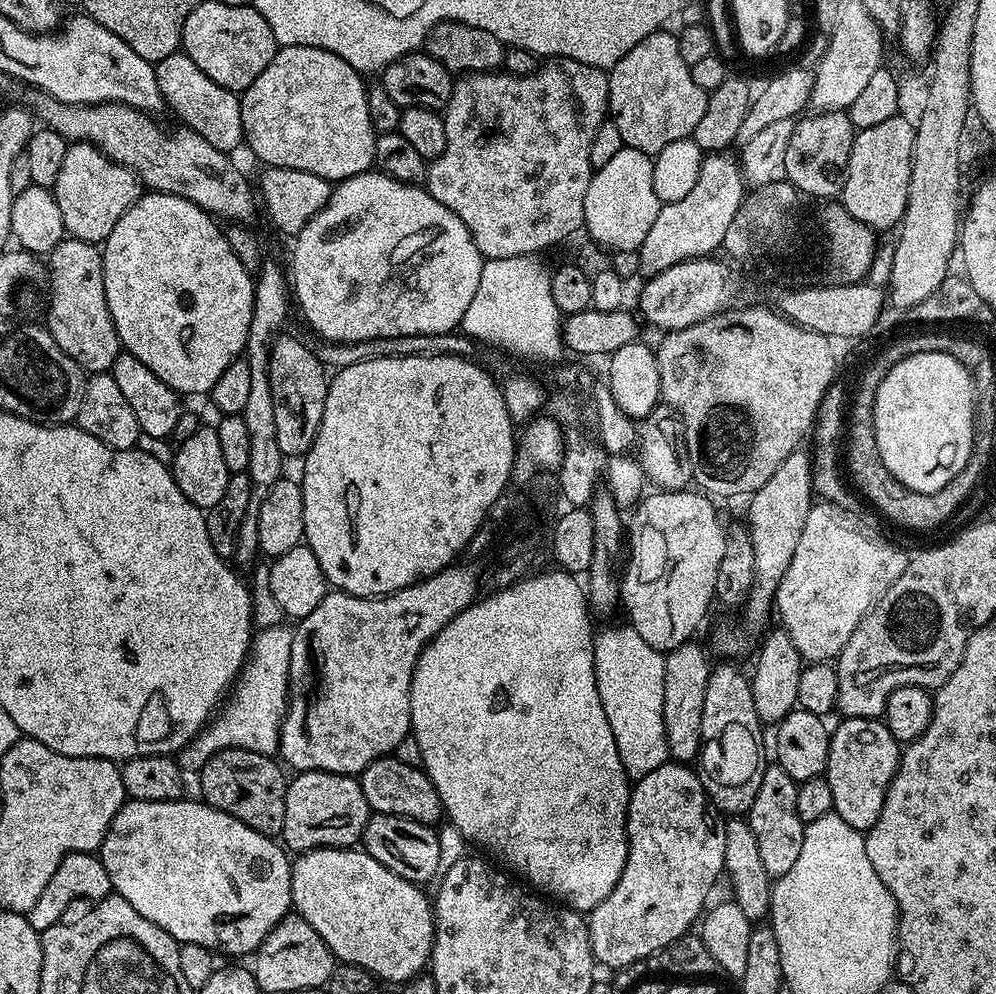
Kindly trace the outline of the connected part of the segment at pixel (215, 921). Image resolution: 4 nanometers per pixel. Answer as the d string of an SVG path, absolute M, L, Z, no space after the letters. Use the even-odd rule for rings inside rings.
M131 798L125 799L123 806L118 810L118 814L114 814L106 830L106 838L98 853L100 861L102 866L106 866L106 874L110 874L113 893L126 898L126 902L130 902L130 906L134 906L134 910L138 910L142 918L154 922L154 926L169 932L181 945L196 943L208 948L213 954L225 952L228 956L251 957L266 938L266 934L270 934L272 927L283 916L289 915L292 908L292 865L289 853L273 837L263 836L258 830L250 830L246 822L238 822L238 818L217 808L211 808L199 799L196 800L185 798L166 802L142 802Z

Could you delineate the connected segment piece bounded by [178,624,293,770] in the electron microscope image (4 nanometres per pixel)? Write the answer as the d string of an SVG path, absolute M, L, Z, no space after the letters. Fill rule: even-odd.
M284 624L264 628L261 632L259 629L255 633L252 651L249 652L248 659L222 711L199 736L195 736L185 746L183 752L179 753L179 763L185 769L199 770L211 756L227 748L241 748L263 756L277 755L280 746L280 727L288 712L288 675L290 674L292 634L293 629L287 628Z

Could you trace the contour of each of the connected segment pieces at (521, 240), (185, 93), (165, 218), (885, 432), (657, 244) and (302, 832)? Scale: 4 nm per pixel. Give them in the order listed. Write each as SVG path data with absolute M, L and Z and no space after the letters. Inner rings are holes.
M548 58L541 63L539 70L529 76L511 76L510 73L497 70L494 72L474 72L464 74L452 85L450 102L443 108L444 125L446 126L446 150L439 158L428 165L428 178L426 187L429 194L438 198L446 210L458 214L470 230L478 250L489 260L494 258L514 258L515 256L532 256L540 254L543 248L552 248L555 244L563 242L567 236L572 236L576 231L583 229L583 203L586 200L586 190L590 186L594 173L590 162L590 146L594 143L594 134L598 134L598 126L602 126L608 111L608 72L602 68L586 66L570 58Z
M182 50L155 61L154 67L164 103L169 109L172 107L183 127L202 134L210 146L229 154L235 153L235 148L245 143L240 96L237 93L218 86L214 78L206 78L206 74L202 74L202 70L198 70L198 66L194 66L194 62Z
M149 191L141 195L140 199L134 202L134 206L130 206L130 210L122 214L122 218L118 218L118 226L110 230L110 234L103 242L102 255L104 257L106 302L110 306L110 314L114 318L114 326L118 330L118 338L123 351L134 354L134 358L150 366L150 370L154 370L154 374L158 374L158 378L162 378L162 382L166 382L166 386L170 386L176 392L181 394L189 392L192 396L198 395L199 392L209 393L214 382L218 382L222 370L226 370L226 366L230 366L230 362L237 360L244 351L246 334L250 330L252 303L256 297L253 277L242 266L242 262L238 262L234 250L230 250L230 242L226 242L221 225L203 208L199 208L186 198L178 198L174 194L165 192Z
M919 352L902 358L902 362L893 366L886 378L882 378L874 398L874 438L886 470L890 470L904 488L915 492L942 490L942 486L951 482L972 457L975 406L972 375L964 363L955 360L949 352Z
M727 151L708 154L703 157L698 180L686 198L661 203L660 213L654 219L650 232L642 242L640 271L645 277L657 276L662 270L670 270L683 260L699 260L713 255L726 238L734 214L746 195L746 183L737 157Z
M298 772L286 790L286 822L282 844L289 853L313 848L352 848L361 843L370 809L356 776L333 772Z

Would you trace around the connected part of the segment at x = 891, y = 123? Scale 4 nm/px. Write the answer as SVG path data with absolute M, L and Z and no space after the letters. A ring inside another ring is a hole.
M904 114L886 118L878 126L857 131L854 146L850 150L850 162L846 166L844 188L838 200L844 209L867 228L895 229L904 218L906 198L910 190L910 162L916 133L913 121Z

